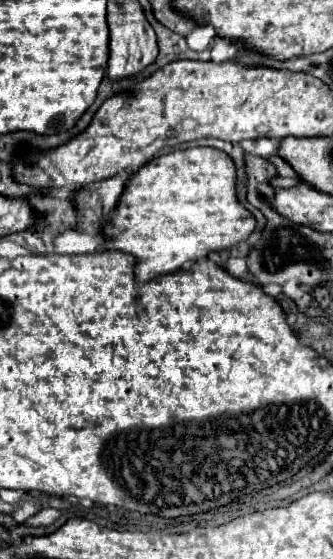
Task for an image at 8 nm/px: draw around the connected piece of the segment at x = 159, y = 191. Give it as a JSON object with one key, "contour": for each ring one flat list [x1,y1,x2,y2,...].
{"contour":[[192,147,154,157,126,183,112,219,104,225,106,247,136,257,136,279,150,281,206,259,212,251,226,251,246,241,254,229,254,215,236,197,236,165,230,155,214,147]]}

